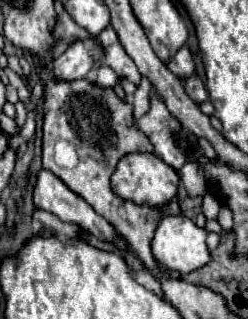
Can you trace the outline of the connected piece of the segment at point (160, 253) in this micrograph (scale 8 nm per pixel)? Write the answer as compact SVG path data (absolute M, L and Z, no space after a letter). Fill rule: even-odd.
M163 216L151 240L153 258L179 274L199 270L211 260L205 238L207 232L187 216Z

